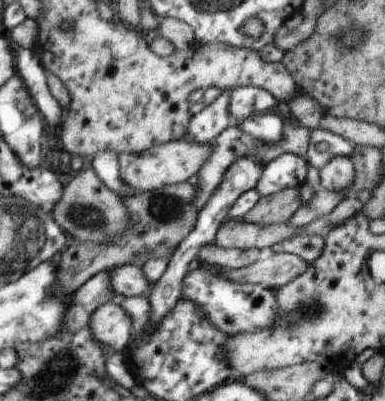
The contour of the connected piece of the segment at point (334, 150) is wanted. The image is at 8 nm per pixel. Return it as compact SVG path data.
M309 129L309 142L305 154L306 162L318 172L335 156L347 156L351 159L353 143L328 130Z

